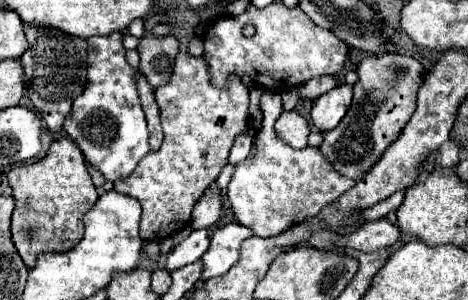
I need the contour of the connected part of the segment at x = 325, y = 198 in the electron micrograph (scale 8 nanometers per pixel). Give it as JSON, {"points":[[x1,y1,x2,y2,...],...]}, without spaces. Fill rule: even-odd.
{"points":[[265,90,259,106,263,112,263,128,259,130,245,162,235,166,227,188,227,198,239,224,249,228,255,236,271,238,283,234,295,224,305,222,307,218,317,216,325,204,337,200,355,182,335,172,319,148,307,146,303,150,295,150,275,136,273,124,283,112,279,92]]}

